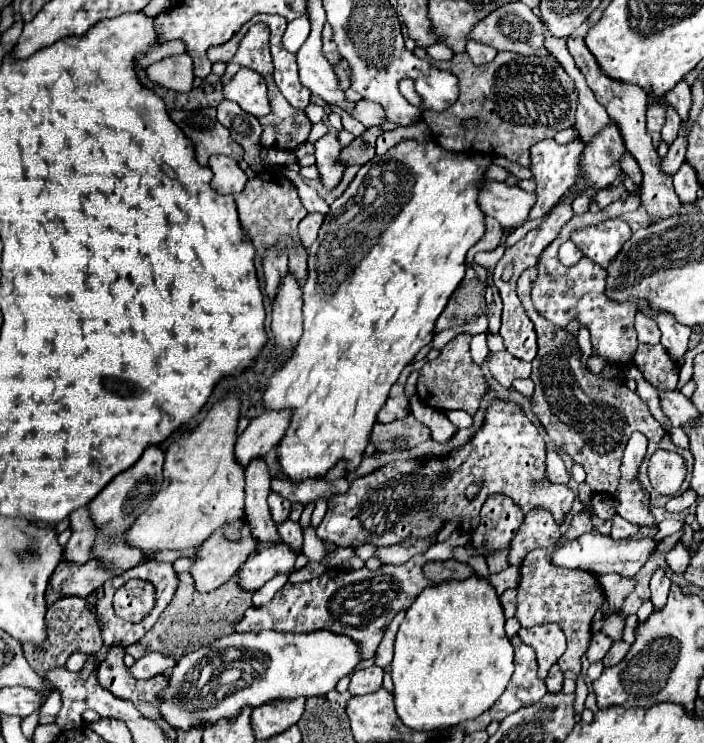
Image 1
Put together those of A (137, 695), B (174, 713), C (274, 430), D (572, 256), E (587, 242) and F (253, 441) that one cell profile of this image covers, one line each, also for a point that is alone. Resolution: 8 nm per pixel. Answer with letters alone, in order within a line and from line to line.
A
B
C F
D
E

